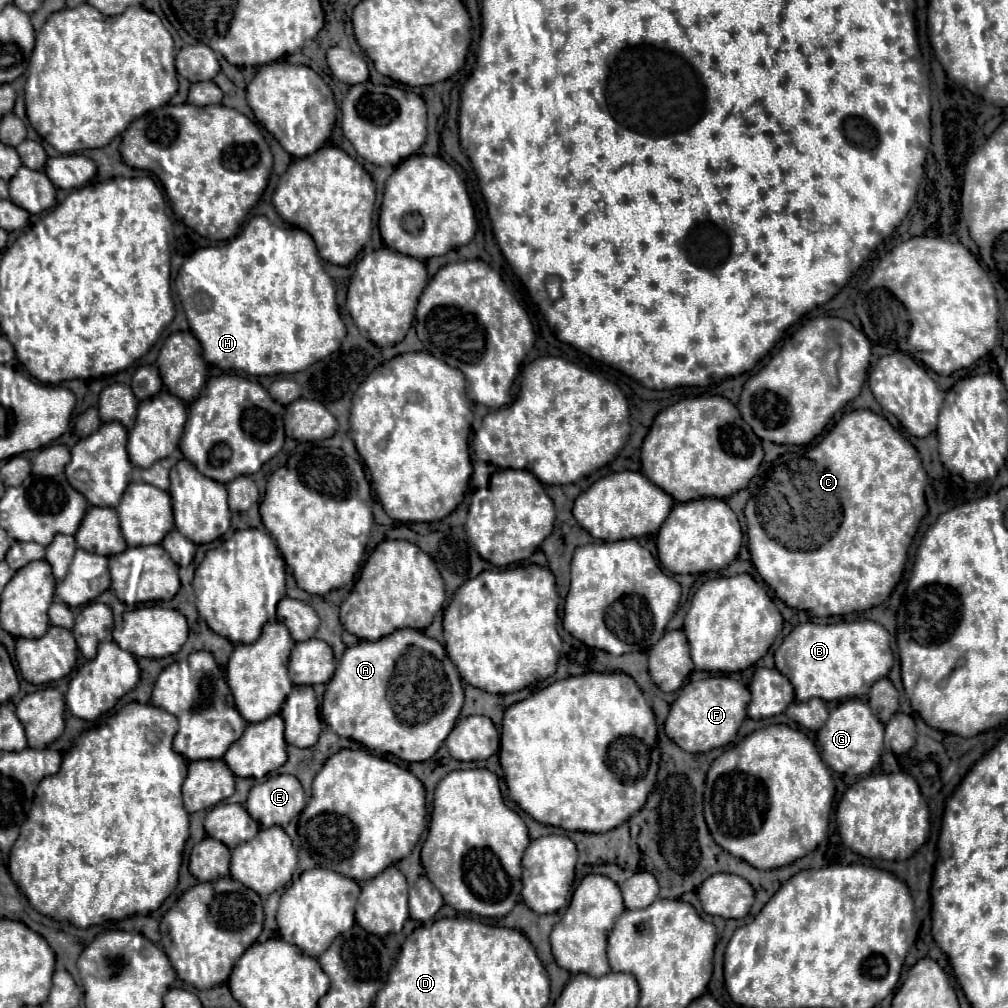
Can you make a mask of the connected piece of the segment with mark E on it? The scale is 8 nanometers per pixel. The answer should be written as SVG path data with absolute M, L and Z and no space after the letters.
M294 775L268 777L264 783L258 783L250 789L248 801L246 801L248 813L252 813L252 817L256 817L256 821L260 821L260 827L272 827L272 825L286 827L290 823L290 819L304 809L304 805L306 805L306 795L304 795L300 781Z

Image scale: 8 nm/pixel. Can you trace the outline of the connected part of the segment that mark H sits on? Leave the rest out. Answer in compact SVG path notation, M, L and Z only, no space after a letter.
M264 215L252 217L246 227L242 229L240 235L236 235L234 239L226 241L224 245L218 247L204 247L198 249L189 255L186 263L180 267L178 277L176 277L176 291L178 297L182 301L182 307L186 311L188 323L192 333L196 335L196 339L200 341L202 349L204 349L204 359L220 369L236 369L236 371L244 371L248 375L286 375L286 373L298 373L308 369L310 365L318 363L320 359L328 357L330 353L334 353L336 349L340 349L342 339L346 337L346 327L340 319L338 313L338 305L336 305L336 289L334 289L334 281L330 279L330 275L324 271L322 259L316 251L316 245L312 241L312 237L298 229L298 227L276 227L272 225Z

